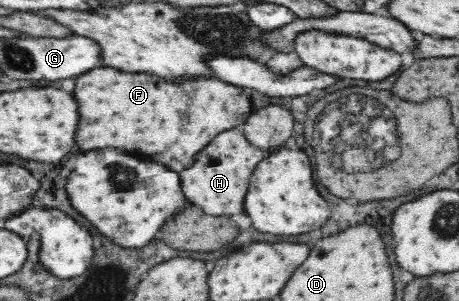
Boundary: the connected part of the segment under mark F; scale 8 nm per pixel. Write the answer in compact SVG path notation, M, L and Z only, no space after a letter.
M95 68L85 76L75 80L73 98L77 102L79 122L75 132L75 144L81 152L101 150L101 148L119 148L133 156L149 156L153 162L173 168L173 172L181 172L193 164L193 156L205 148L219 132L235 128L245 120L229 120L235 114L247 114L247 98L241 96L241 88L225 84L221 80L201 80L185 86L173 86L163 82L157 76L149 74L131 74L121 72L117 68Z

